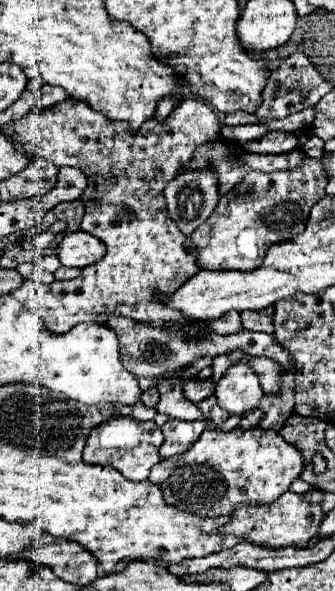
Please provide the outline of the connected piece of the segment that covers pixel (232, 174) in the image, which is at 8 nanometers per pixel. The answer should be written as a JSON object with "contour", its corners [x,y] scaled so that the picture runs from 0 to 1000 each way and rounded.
{"contour":[[[642,232],[594,259],[582,259],[570,279],[606,279],[606,272],[642,272],[642,286],[654,286],[654,327],[678,327],[696,313],[707,313],[737,289],[821,289],[821,286],[869,286],[893,276],[904,259],[881,252],[881,259],[851,259],[845,266],[785,266],[749,262],[701,242],[684,242],[660,232]]]}

